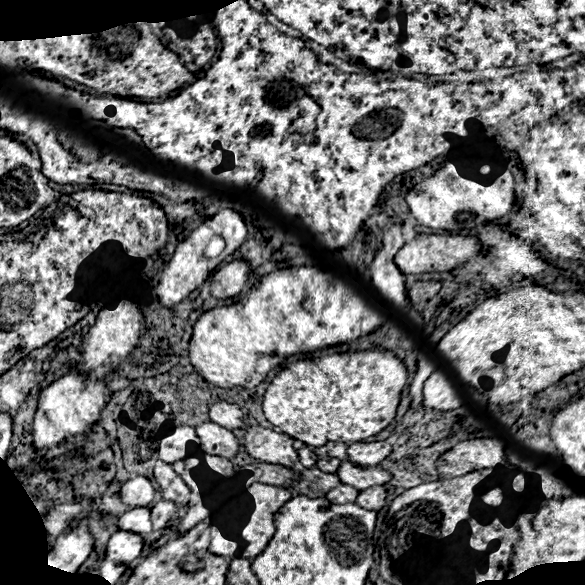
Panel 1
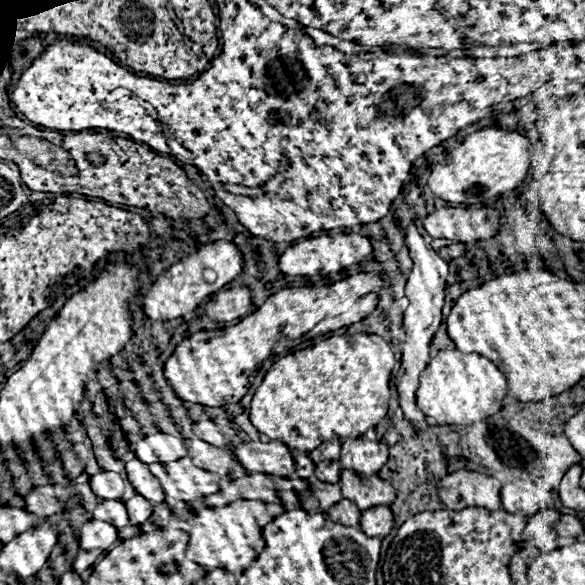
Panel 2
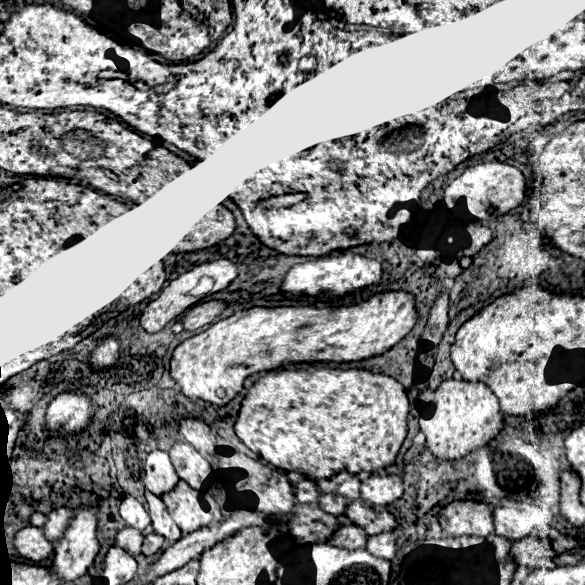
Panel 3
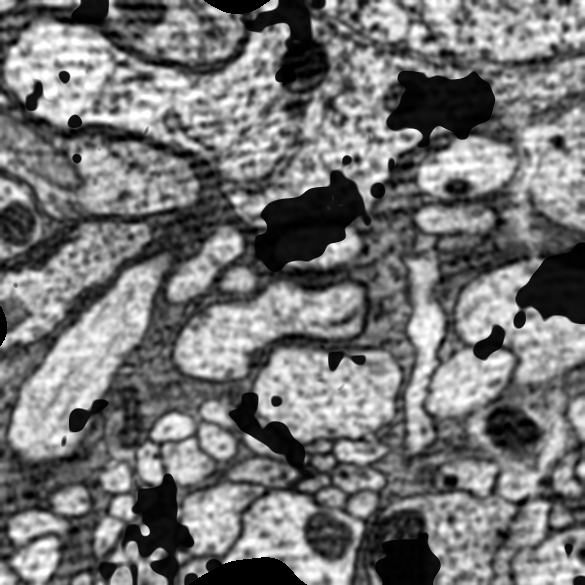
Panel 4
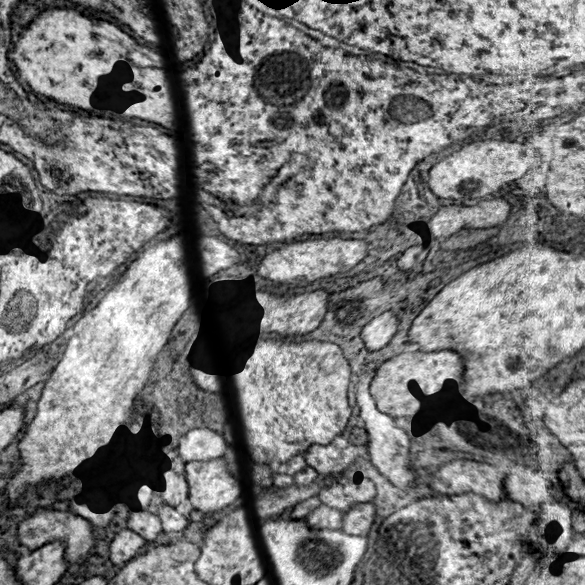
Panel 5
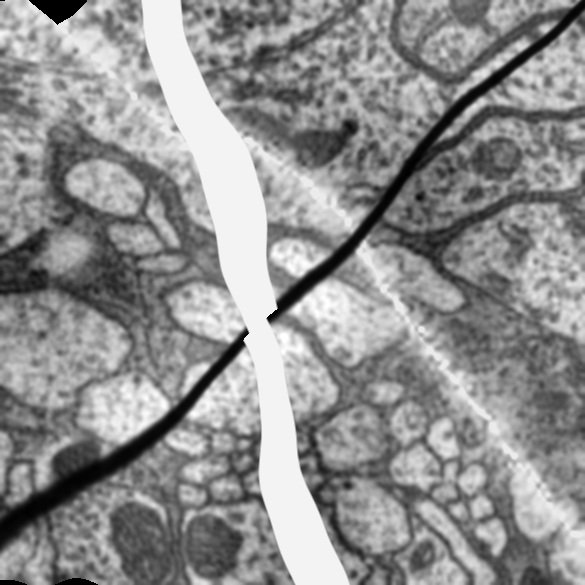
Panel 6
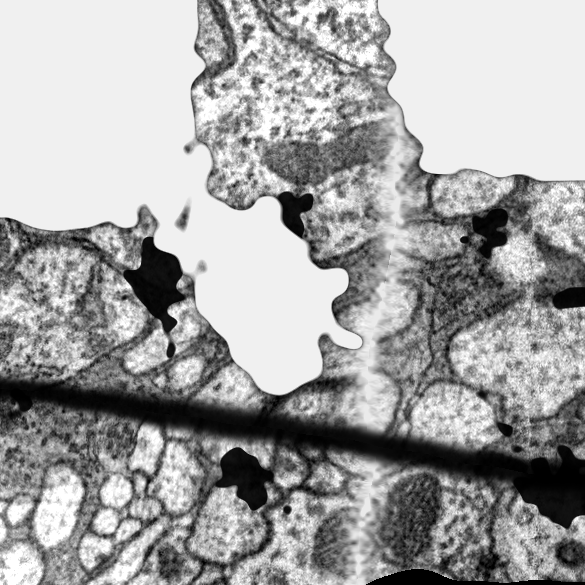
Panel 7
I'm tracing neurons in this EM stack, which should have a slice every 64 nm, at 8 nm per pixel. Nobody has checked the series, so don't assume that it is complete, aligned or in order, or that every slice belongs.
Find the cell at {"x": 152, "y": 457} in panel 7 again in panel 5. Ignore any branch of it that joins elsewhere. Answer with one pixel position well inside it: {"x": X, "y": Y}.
{"x": 202, "y": 444}

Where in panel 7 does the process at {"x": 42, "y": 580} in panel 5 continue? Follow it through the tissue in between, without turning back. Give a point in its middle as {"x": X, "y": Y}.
{"x": 54, "y": 518}

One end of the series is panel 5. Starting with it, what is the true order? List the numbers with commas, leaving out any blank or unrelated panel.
5, 4, 2, 1, 3, 6, 7

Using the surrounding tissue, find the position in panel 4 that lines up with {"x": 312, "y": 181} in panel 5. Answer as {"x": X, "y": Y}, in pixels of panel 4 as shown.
{"x": 313, "y": 163}

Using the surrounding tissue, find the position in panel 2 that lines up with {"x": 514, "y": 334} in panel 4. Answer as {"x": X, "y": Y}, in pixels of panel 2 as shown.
{"x": 502, "y": 349}

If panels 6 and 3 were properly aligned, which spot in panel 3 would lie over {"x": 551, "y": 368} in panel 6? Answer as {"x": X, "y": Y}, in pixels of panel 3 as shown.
{"x": 71, "y": 381}

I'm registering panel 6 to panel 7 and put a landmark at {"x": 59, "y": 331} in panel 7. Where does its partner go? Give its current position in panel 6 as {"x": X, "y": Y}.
{"x": 540, "y": 278}

